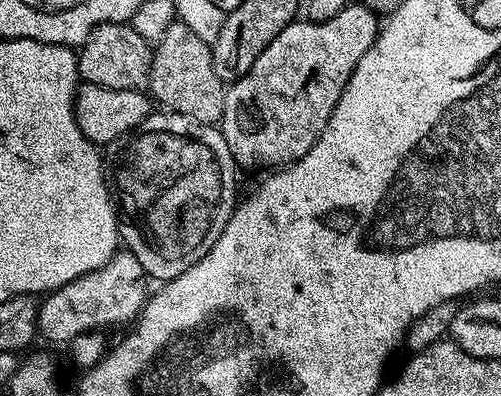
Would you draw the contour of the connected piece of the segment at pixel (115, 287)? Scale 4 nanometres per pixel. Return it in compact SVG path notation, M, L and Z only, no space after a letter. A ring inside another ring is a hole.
M126 249L118 250L104 268L87 272L44 296L36 310L38 332L41 337L64 344L79 333L130 324L146 302L144 282L146 283L145 274L136 257Z

